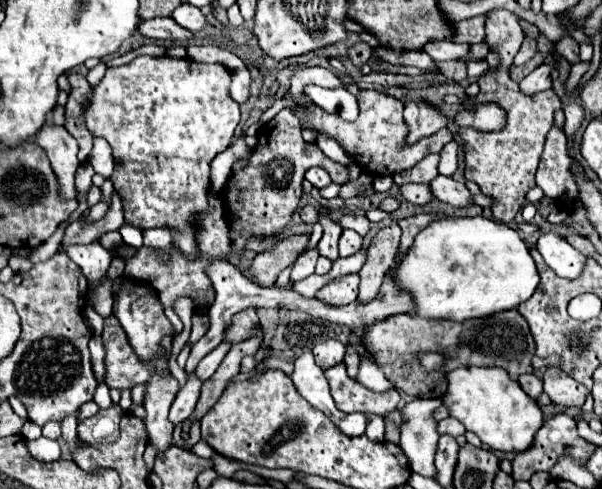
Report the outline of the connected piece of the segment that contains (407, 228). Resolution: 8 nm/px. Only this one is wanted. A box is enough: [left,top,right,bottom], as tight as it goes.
[398,214,442,254]

